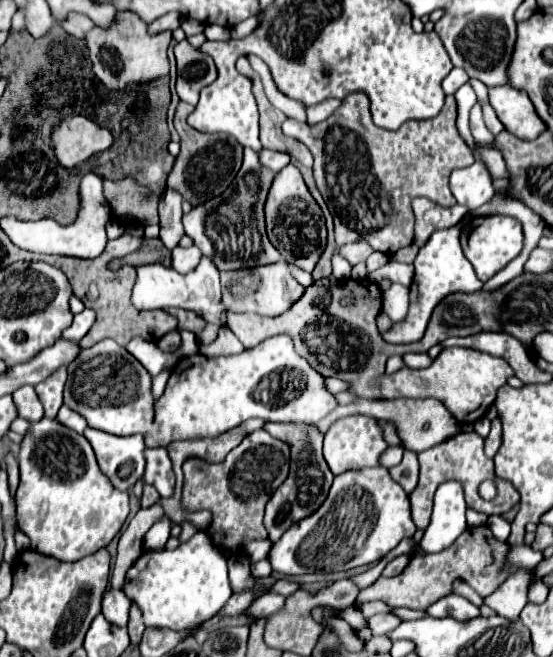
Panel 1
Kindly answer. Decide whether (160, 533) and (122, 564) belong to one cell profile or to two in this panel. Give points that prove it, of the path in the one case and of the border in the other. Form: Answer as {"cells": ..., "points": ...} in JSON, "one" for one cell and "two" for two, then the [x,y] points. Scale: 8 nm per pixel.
{"cells":"two","points":[[145,550],[143,546],[143,540],[146,536],[146,533],[148,533],[150,527],[152,527],[152,525],[154,525],[154,523],[164,514]]}

